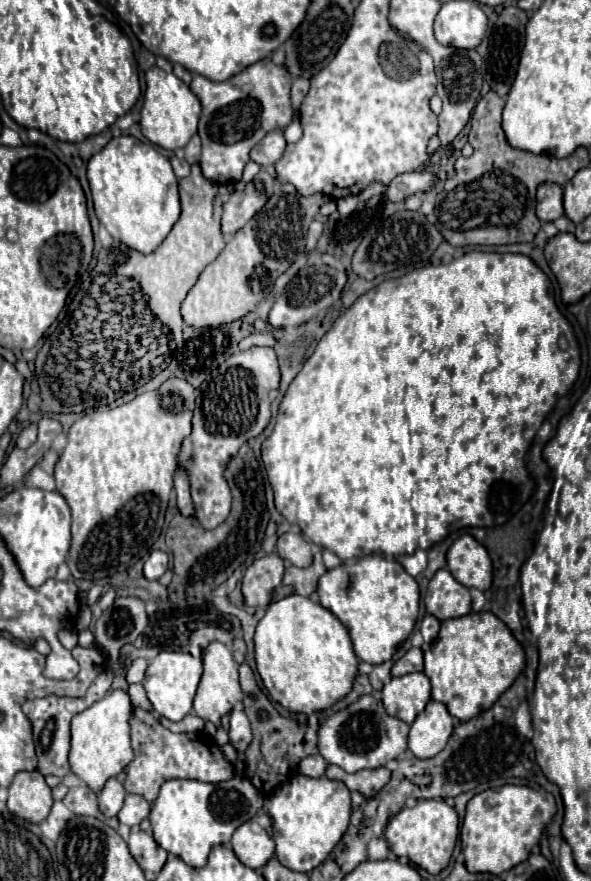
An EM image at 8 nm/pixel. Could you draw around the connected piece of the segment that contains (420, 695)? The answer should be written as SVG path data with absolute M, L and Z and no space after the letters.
M424 672L392 678L382 688L382 704L386 712L408 724L424 710L430 700L430 680Z

